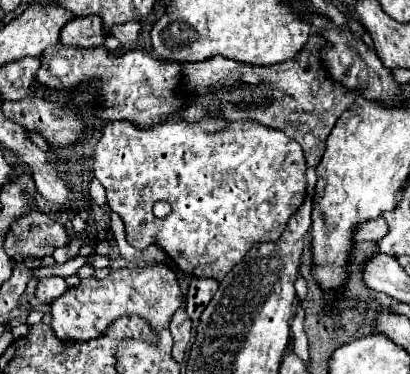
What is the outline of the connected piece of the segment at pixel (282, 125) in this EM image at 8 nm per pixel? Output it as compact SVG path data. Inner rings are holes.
M310 34L296 58L288 60L288 70L284 70L284 62L280 66L248 66L224 56L214 56L196 64L182 64L182 92L186 94L188 102L184 118L198 122L198 118L202 118L206 112L212 112L222 114L232 122L254 120L262 126L282 130L288 134L288 138L302 144L308 166L316 166L322 160L322 148L336 120L356 100L354 94L348 94L348 90L342 90L340 84L326 76L324 64L320 62L322 48L324 38L320 34Z

